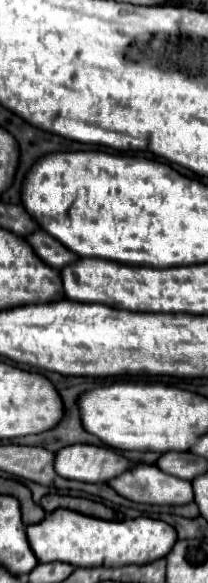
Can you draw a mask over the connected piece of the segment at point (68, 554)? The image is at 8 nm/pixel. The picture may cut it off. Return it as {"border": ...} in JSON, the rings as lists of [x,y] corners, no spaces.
{"border":[[[56,509],[48,513],[40,523],[28,525],[26,535],[40,563],[62,561],[70,563],[72,567],[146,565],[150,561],[166,557],[178,539],[172,525],[150,517],[106,521],[70,509]]]}

